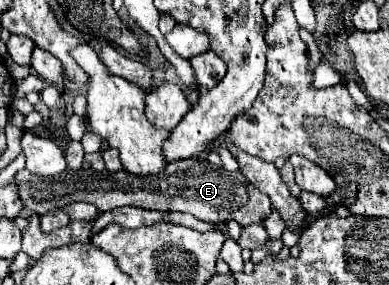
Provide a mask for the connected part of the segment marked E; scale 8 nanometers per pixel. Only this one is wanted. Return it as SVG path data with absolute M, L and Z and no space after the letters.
M208 156L170 162L160 174L134 176L126 170L120 172L96 172L92 168L84 170L66 170L56 178L40 178L38 174L28 172L26 168L16 174L16 184L20 188L20 198L26 208L36 214L46 214L70 202L90 202L98 210L114 210L124 204L148 208L148 210L174 210L188 212L198 220L206 222L224 222L236 220L242 226L264 222L270 214L270 198L256 190L240 172L228 172L222 166L208 162Z

